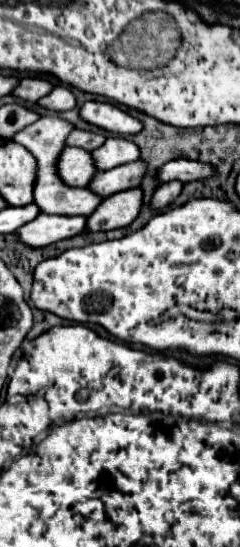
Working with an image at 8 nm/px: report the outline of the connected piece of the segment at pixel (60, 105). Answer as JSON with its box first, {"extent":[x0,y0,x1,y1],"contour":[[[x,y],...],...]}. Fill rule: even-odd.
{"extent":[39,86,75,112],"contour":[[[55,86],[47,96],[43,96],[39,102],[39,106],[51,110],[51,112],[65,112],[65,110],[71,110],[75,108],[75,96],[73,92],[67,88],[67,86]]]}

